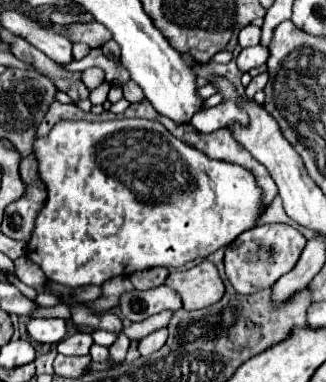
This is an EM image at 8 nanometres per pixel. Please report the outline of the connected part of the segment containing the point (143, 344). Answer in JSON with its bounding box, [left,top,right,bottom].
[138,327,168,357]

